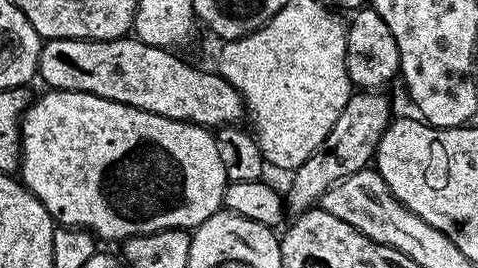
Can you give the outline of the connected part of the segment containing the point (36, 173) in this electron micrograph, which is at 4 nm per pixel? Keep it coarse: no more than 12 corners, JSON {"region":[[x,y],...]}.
{"region":[[44,91],[20,181],[98,239],[202,226],[214,135],[103,96]]}

